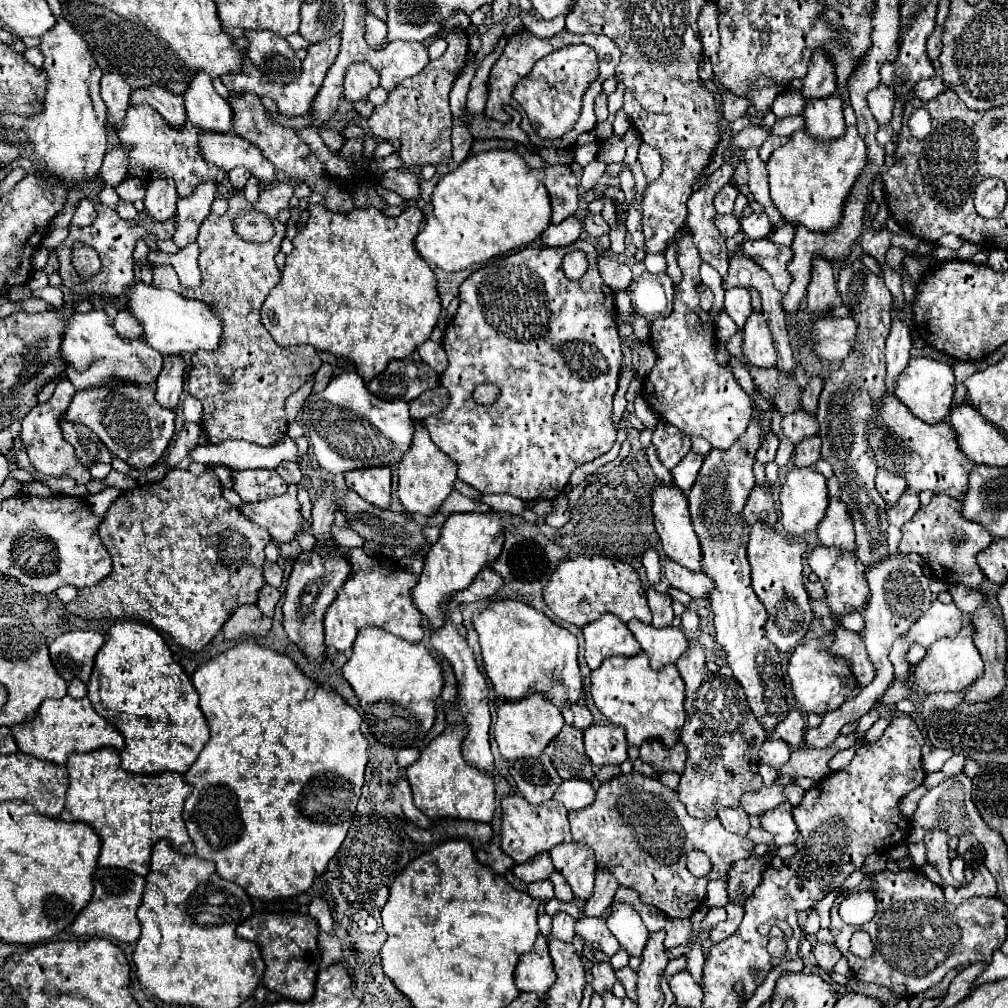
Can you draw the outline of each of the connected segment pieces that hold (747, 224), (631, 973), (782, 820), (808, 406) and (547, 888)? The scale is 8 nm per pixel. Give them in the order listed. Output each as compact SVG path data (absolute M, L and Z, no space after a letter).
M752 213L750 217L744 217L740 221L740 227L748 239L760 239L760 237L764 239L774 229L768 215L764 215L764 213Z
M622 967L622 969L616 969L616 977L618 981L624 985L626 989L626 995L630 999L636 999L636 971L632 967Z
M782 803L780 807L766 811L762 815L762 829L770 831L774 835L774 845L788 845L788 843L796 843L796 839L800 837L800 831L796 827L796 821L792 817L792 805L790 803Z
M812 377L810 383L806 385L804 393L802 393L802 409L808 415L816 415L816 407L818 407L818 397L822 393L822 379L820 377Z
M540 881L540 883L530 883L528 885L528 893L534 899L540 899L540 913L544 911L544 905L554 897L554 889L550 881Z

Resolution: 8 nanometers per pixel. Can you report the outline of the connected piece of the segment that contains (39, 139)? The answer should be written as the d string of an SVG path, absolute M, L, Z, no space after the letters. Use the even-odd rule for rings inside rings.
M58 19L56 27L40 37L40 51L44 55L44 71L48 73L44 111L30 119L2 115L2 121L4 125L28 131L34 159L44 165L44 177L56 177L64 185L92 181L100 173L108 147L108 115L100 97L102 71L84 39L72 31L72 25L68 25L66 19Z

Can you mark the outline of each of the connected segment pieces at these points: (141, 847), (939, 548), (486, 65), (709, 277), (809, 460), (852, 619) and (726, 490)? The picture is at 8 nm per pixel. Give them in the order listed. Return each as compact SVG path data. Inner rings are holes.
M102 747L92 753L74 753L68 757L66 769L70 787L60 819L68 823L80 821L96 831L102 841L98 867L120 867L146 877L150 851L160 839L168 839L174 851L182 855L194 855L192 841L182 821L184 799L190 795L192 787L188 787L180 775L132 775L120 767L120 753L112 747Z
M934 495L928 507L922 507L908 523L904 523L902 527L904 537L898 545L898 551L918 553L928 563L934 577L942 583L976 589L984 581L982 571L976 567L976 559L974 559L976 551L988 547L994 541L994 537L984 527L958 515L958 509L960 509L958 499L950 499L946 495Z
M502 37L495 48L482 61L482 65L476 71L476 77L470 83L470 91L467 94L466 109L472 115L483 114L486 97L488 97L488 75L494 63L502 54L507 40Z
M702 263L700 267L701 281L709 287L714 294L714 303L709 312L713 319L724 311L724 290L722 289L722 279L718 272L708 263Z
M808 437L802 443L796 445L794 449L794 465L796 467L814 467L816 461L820 459L820 437Z
M848 613L848 615L842 615L840 617L840 625L844 629L850 629L850 631L860 631L864 627L864 617L860 613Z
M770 403L770 409L752 417L746 433L728 449L712 449L706 455L698 479L688 493L692 525L702 547L702 571L716 581L716 587L710 595L716 643L726 651L726 661L742 685L746 701L766 735L770 735L788 713L786 687L780 669L780 653L764 635L764 605L750 585L750 565L746 559L750 529L740 523L740 511L756 485L752 473L754 455L764 443L764 437L772 433L774 409L774 403Z

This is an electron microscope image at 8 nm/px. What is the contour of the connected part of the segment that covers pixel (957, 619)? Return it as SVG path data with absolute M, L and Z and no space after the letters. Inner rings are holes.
M934 601L930 609L912 623L912 627L902 635L902 639L912 645L918 643L922 647L928 647L944 635L956 635L956 631L960 631L962 627L962 621L962 613L954 603L944 605L942 601Z

